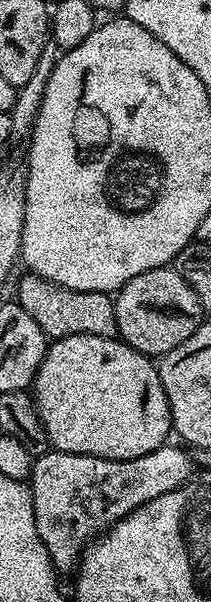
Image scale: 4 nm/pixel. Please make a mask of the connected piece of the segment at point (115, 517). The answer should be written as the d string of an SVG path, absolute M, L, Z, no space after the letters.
M167 443L136 459L104 459L57 451L37 458L28 478L28 488L36 515L36 531L40 531L44 547L48 547L54 568L73 570L95 537L136 511L136 507L190 480L195 472L194 465L185 453L187 450L182 449Z

